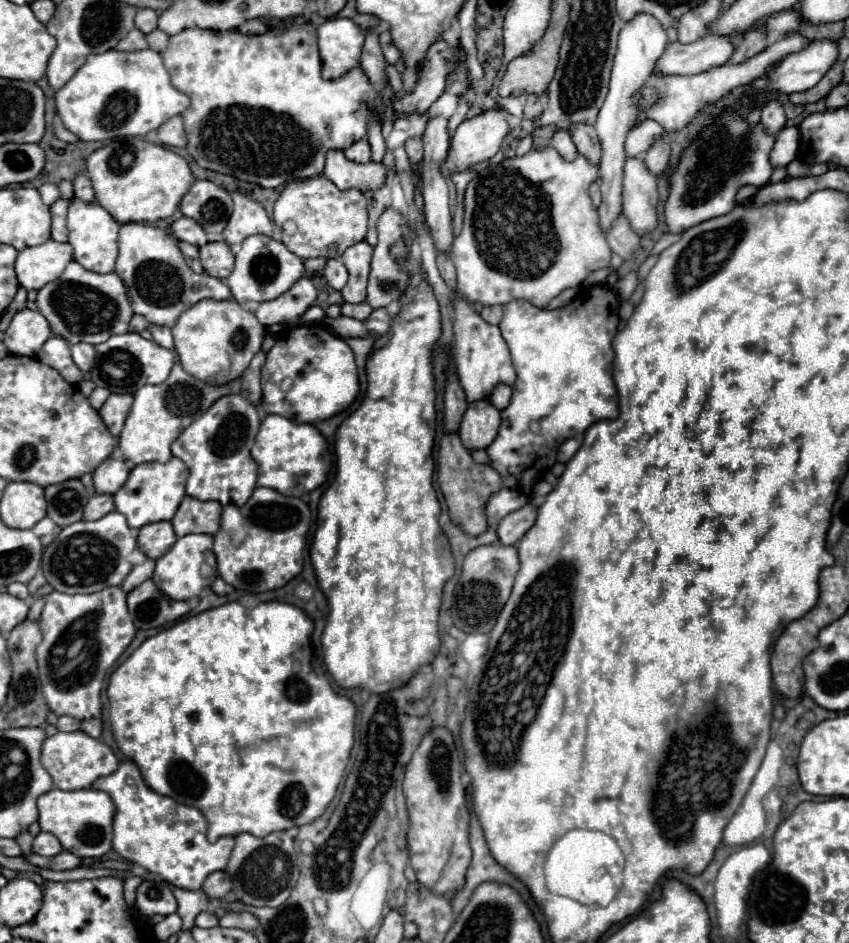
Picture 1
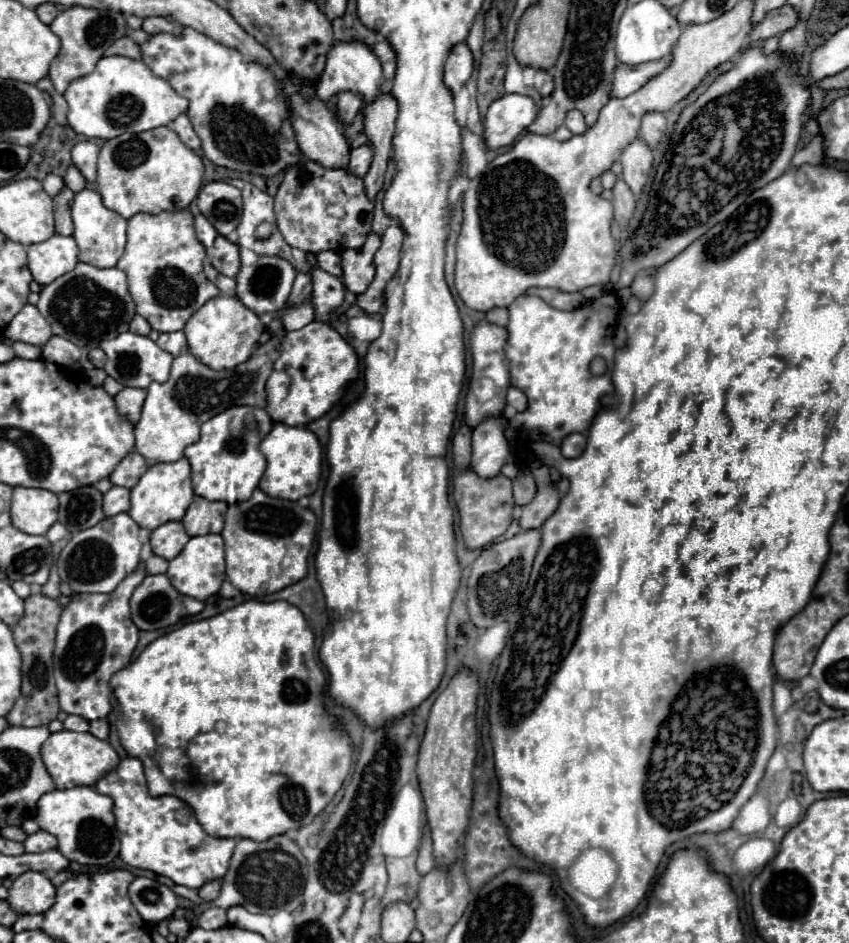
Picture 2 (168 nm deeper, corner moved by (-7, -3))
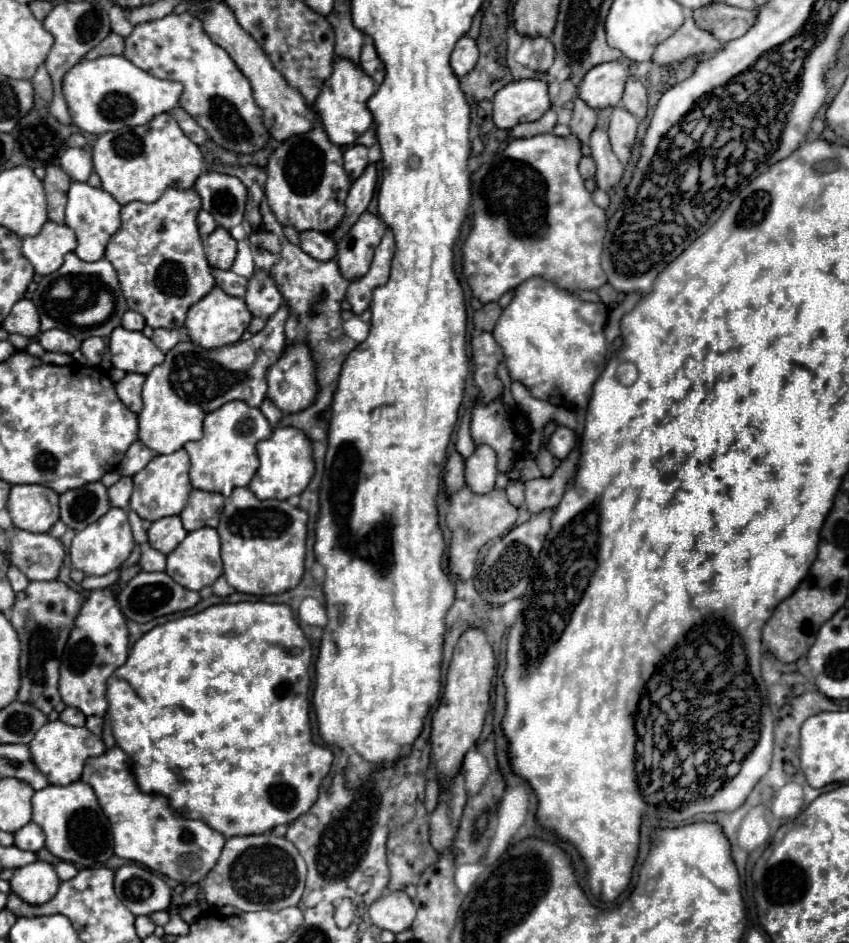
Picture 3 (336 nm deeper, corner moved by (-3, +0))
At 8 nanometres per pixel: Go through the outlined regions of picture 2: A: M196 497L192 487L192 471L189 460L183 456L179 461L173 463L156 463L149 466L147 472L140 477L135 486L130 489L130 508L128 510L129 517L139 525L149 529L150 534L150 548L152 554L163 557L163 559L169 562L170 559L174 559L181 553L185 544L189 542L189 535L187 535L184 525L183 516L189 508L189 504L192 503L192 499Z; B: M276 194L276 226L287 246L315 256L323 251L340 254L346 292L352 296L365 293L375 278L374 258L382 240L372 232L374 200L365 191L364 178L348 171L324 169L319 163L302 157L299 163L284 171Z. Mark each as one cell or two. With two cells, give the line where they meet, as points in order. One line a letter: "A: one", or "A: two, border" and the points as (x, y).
A: two, border (181, 522), (178, 520), (164, 522), (152, 532)
B: two, border (372, 232), (359, 248), (345, 249), (340, 254)

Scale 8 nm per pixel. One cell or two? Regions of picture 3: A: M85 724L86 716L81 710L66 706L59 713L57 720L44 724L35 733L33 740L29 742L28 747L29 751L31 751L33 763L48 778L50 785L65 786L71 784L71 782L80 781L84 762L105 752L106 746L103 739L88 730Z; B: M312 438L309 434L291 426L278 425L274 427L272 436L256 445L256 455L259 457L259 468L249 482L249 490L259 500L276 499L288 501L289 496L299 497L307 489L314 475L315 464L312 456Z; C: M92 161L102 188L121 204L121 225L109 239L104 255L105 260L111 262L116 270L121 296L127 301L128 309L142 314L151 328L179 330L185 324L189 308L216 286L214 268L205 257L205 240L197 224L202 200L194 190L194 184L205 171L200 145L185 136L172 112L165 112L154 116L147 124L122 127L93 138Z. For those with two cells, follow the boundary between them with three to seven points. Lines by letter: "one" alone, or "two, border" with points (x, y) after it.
A: two, border (57, 719), (71, 725), (84, 727)
B: one
C: two, border (193, 188), (179, 189), (168, 187), (155, 201), (144, 202), (135, 200), (121, 205)

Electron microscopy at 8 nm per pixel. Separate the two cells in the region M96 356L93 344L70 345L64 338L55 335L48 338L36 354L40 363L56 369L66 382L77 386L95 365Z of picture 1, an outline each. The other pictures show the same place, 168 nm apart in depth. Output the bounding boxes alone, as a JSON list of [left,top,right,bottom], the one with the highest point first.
[[36,335,85,385],[71,343,96,373]]

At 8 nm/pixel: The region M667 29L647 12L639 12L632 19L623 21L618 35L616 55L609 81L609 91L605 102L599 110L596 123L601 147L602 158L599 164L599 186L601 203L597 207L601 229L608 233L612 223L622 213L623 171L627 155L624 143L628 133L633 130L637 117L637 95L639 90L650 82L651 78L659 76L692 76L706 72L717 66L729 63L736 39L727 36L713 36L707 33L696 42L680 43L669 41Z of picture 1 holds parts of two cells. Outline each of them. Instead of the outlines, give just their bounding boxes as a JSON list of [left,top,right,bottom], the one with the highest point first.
[[593,12,669,233],[651,33,736,78]]

